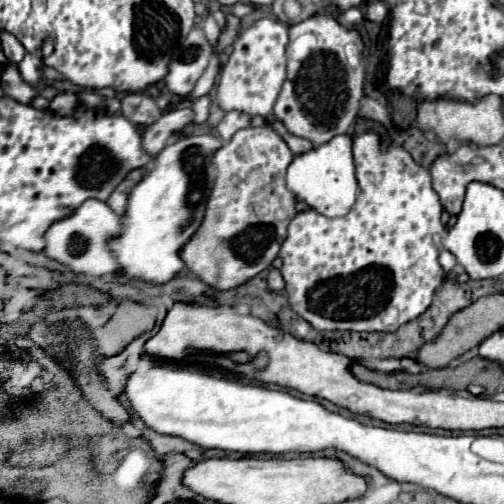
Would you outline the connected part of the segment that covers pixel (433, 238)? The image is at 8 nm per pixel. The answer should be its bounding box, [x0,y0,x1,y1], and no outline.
[281,130,445,332]

